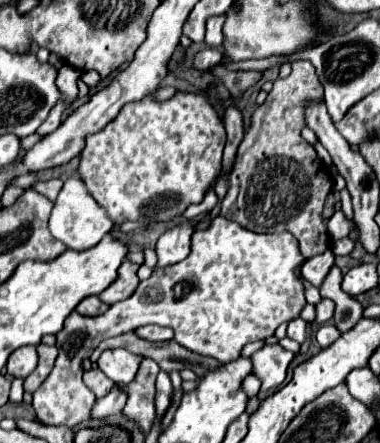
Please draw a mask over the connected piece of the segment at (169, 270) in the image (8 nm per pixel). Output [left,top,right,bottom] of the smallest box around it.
[32,217,306,427]

